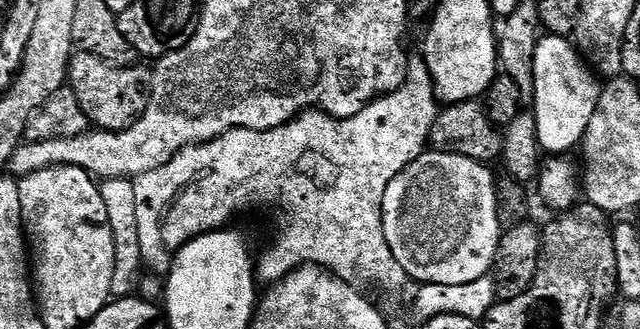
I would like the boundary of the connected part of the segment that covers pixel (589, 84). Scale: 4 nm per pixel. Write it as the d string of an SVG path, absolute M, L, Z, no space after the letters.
M541 36L534 51L534 83L532 112L538 124L538 143L548 155L568 155L581 144L584 132L597 110L601 82L587 69L575 44L565 37Z

